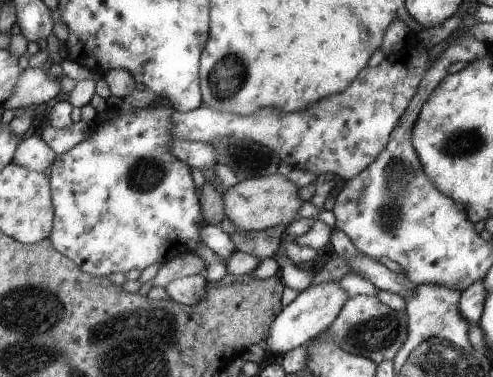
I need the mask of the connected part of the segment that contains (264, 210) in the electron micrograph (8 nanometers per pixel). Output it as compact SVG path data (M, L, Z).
M279 173L239 181L222 193L225 217L234 222L238 230L245 231L260 231L276 226L287 228L301 218L299 209L305 202L300 197L296 183Z

